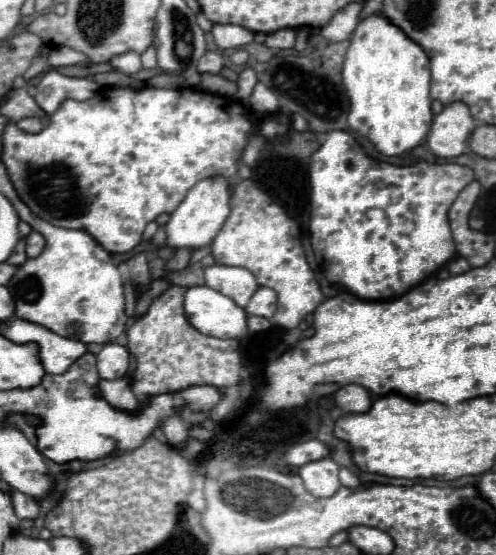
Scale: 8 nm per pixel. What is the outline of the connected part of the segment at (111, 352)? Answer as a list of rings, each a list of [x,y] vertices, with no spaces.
[[[108,343],[96,355],[96,363],[98,363],[98,375],[102,379],[120,379],[128,373],[130,355],[128,355],[126,347],[116,345],[116,343]]]

